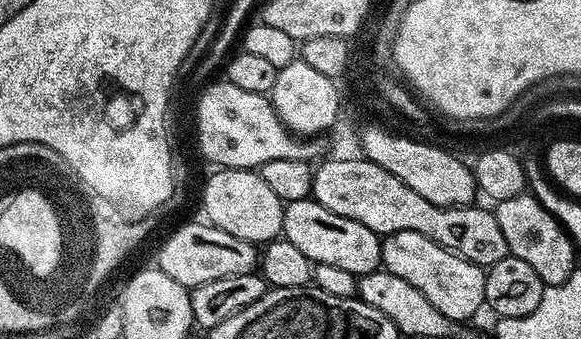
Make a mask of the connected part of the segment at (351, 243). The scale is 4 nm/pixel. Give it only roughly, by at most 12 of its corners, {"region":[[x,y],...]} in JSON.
{"region":[[317,200],[284,205],[283,239],[313,265],[357,278],[381,267],[381,237]]}

